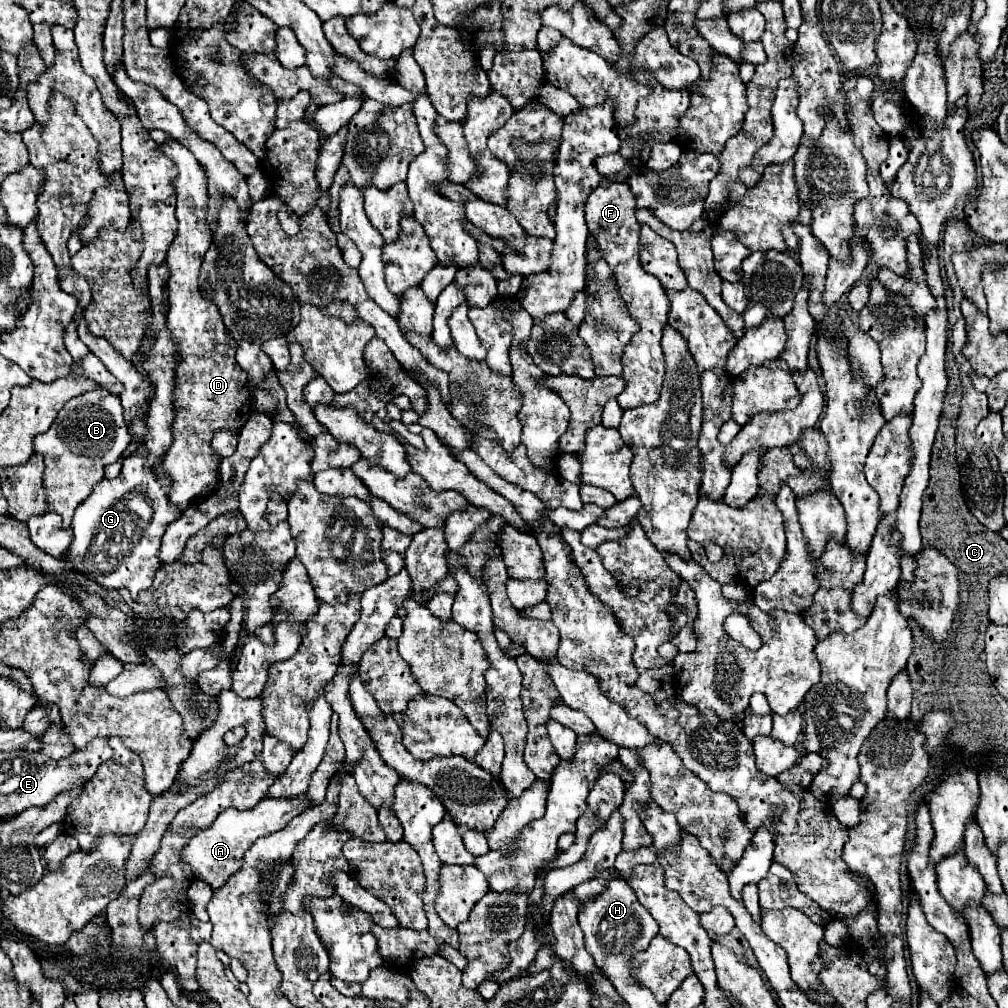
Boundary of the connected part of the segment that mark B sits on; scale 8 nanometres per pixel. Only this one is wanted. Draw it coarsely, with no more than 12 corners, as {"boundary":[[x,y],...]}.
{"boundary":[[119,396],[69,400],[35,438],[47,504],[75,508],[131,434]]}

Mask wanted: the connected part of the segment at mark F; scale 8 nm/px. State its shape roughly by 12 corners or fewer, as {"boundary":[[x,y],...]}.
{"boundary":[[603,180],[585,202],[639,322],[623,352],[623,410],[655,404],[671,304],[639,266],[635,196]]}

